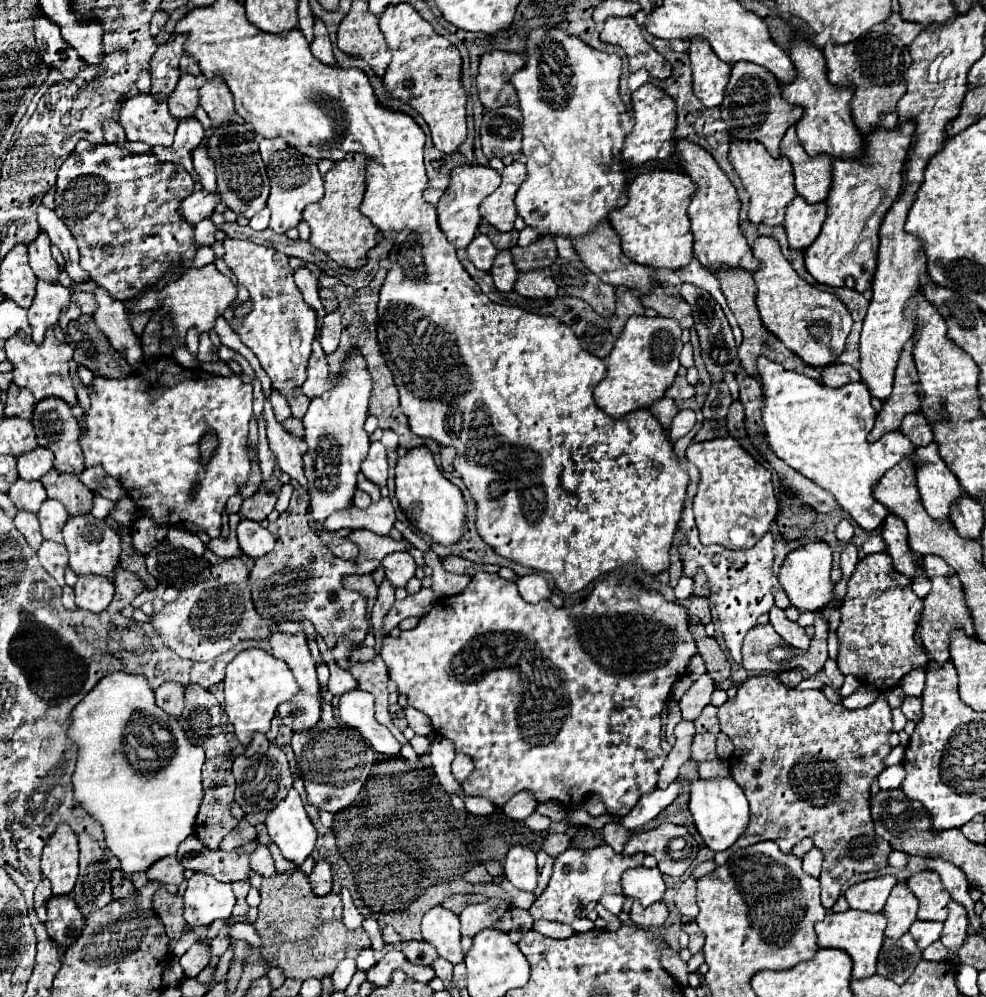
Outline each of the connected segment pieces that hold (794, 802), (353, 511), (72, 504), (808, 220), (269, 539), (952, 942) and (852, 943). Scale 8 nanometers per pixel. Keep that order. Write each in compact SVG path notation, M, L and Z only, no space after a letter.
M758 675L744 681L738 687L736 697L728 699L718 709L718 721L722 731L732 739L734 753L730 757L732 779L742 785L750 801L750 825L746 833L726 851L716 853L716 863L722 865L738 847L754 845L762 839L776 841L782 853L790 853L792 847L810 837L814 845L824 853L820 887L822 905L830 909L840 887L856 873L882 871L888 867L888 855L892 853L890 843L874 833L870 819L870 783L884 769L884 757L890 751L888 733L892 731L892 715L884 697L862 709L846 709L842 703L832 703L822 691L796 691L784 687L772 675Z
M382 497L376 503L372 501L370 507L366 507L366 509L358 509L356 505L352 505L352 507L336 511L334 515L326 517L324 527L332 529L332 531L344 529L344 527L348 527L348 529L368 529L376 535L388 535L394 521L396 521L394 507L392 507L388 497Z
M52 469L40 481L48 497L58 499L72 517L78 513L90 513L94 493L74 473L60 473Z
M796 197L786 207L784 229L788 233L788 243L794 249L806 249L818 237L822 223L826 219L824 203L806 203L802 197Z
M240 519L238 523L238 541L242 547L242 553L250 557L262 557L270 549L274 549L274 535L264 529L260 523L254 523L250 519Z
M952 901L952 905L948 907L948 919L944 921L944 929L942 929L942 937L940 937L940 941L948 949L950 957L956 955L956 951L962 945L966 935L968 935L966 909L962 909L962 905Z
M848 909L844 913L828 913L824 921L816 925L816 935L818 935L820 947L836 947L836 949L846 951L854 963L852 975L856 979L862 979L862 977L870 977L876 973L876 959L878 959L878 951L884 941L884 927L886 927L884 913Z

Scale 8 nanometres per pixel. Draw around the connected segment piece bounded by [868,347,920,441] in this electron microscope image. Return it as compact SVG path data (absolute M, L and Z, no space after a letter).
M904 349L900 353L896 377L894 377L894 389L892 395L882 403L882 411L876 415L876 425L868 435L868 441L876 441L882 437L882 433L896 431L902 423L902 415L920 411L920 401L916 395L916 367L912 349Z

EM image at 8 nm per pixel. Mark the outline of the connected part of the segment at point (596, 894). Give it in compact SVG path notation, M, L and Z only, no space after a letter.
M600 845L588 851L582 849L566 849L554 859L554 871L550 877L548 887L542 891L542 895L536 897L534 905L530 907L530 915L534 919L550 919L568 923L577 933L585 933L594 929L594 922L587 918L578 918L576 911L586 907L590 901L598 901L606 893L622 893L622 873L626 869L640 867L644 861L644 853L634 853L630 857L624 857L616 851L612 851L608 845Z

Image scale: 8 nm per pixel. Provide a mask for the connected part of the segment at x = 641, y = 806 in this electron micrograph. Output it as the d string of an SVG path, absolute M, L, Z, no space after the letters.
M680 777L668 785L664 791L662 789L656 789L654 793L642 797L642 801L624 817L618 817L618 825L626 827L626 829L638 829L642 825L646 825L648 821L652 821L664 807L668 807L676 795L680 793Z

